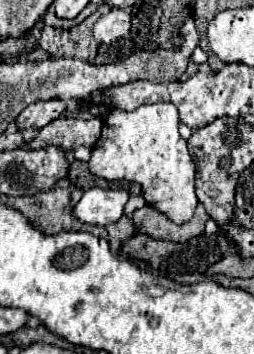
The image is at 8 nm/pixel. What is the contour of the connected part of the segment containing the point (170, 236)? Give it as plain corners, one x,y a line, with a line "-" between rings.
198,204
192,220
182,226
170,222
166,216
162,216
162,212
158,212
150,206
142,206
142,208
134,210
134,214
132,214
132,224
134,224
136,232
148,234
154,240
170,240
170,242
180,242
180,244
188,242
194,236
200,236
204,232
206,220
208,220
208,214
202,204

